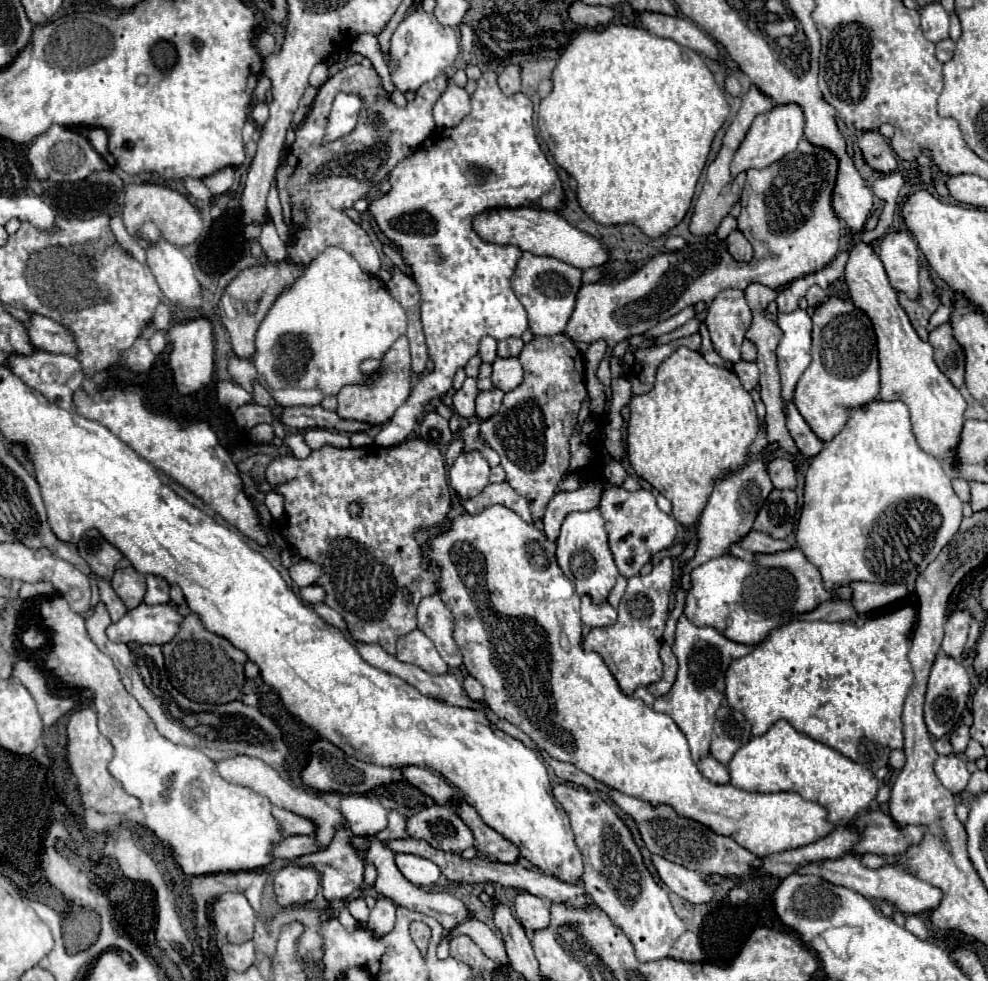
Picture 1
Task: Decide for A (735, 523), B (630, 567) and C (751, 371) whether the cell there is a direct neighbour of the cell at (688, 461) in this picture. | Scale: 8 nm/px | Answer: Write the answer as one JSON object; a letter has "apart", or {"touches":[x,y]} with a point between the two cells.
{"A":{"touches":[713,486]},"B":{"touches":[675,519]},"C":{"touches":[740,381]}}

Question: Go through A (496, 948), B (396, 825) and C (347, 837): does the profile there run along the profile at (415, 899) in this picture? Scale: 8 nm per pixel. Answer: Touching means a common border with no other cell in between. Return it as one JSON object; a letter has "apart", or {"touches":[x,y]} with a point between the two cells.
{"A":{"touches":[458,924]},"B":{"touches":[379,839]},"C":{"touches":[366,849]}}

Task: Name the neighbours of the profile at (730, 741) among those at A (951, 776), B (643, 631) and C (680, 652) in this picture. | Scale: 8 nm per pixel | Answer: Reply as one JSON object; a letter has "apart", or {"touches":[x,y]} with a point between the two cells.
{"A":"apart","B":"apart","C":{"touches":[712,728]}}

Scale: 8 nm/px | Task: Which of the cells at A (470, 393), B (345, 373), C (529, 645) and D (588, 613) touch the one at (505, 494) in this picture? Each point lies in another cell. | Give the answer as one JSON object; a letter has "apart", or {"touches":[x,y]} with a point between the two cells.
{"A":"apart","B":"apart","C":{"touches":[505,507]},"D":"apart"}

